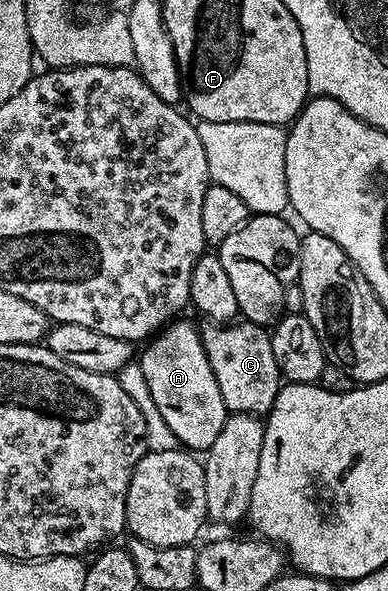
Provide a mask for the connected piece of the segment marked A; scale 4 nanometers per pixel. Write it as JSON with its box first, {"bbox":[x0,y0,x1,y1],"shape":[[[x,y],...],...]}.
{"bbox":[137,322,229,453],"shape":[[[168,322],[157,337],[146,344],[148,347],[143,356],[138,356],[137,362],[141,365],[141,373],[145,373],[145,381],[149,381],[149,393],[153,393],[153,401],[157,401],[161,417],[165,417],[165,425],[177,433],[184,448],[205,453],[209,445],[217,441],[217,433],[221,433],[221,425],[225,425],[229,412],[225,401],[221,401],[217,377],[213,377],[213,369],[209,369],[200,328],[179,322]]]}

